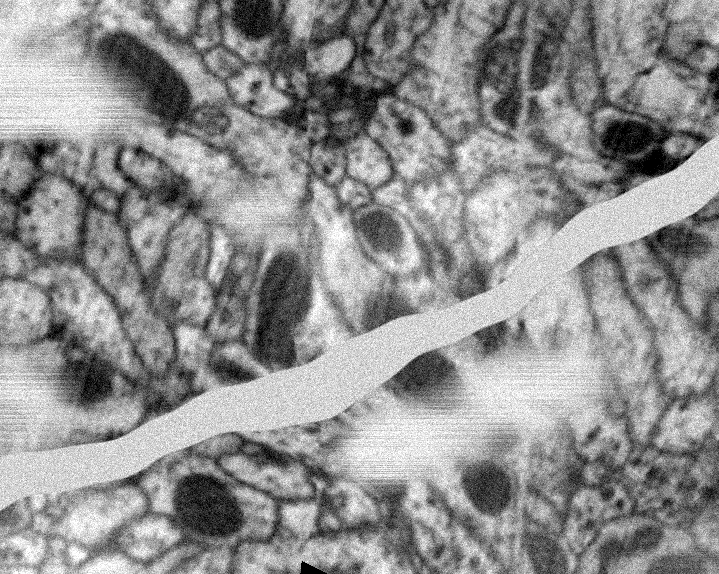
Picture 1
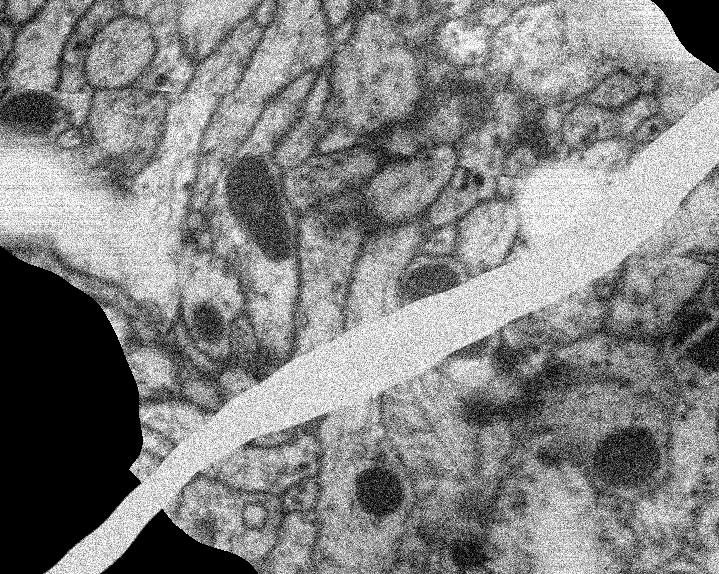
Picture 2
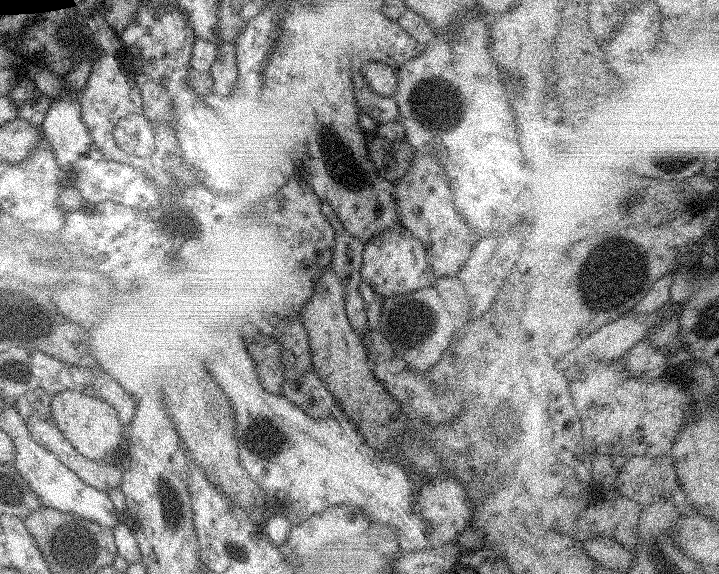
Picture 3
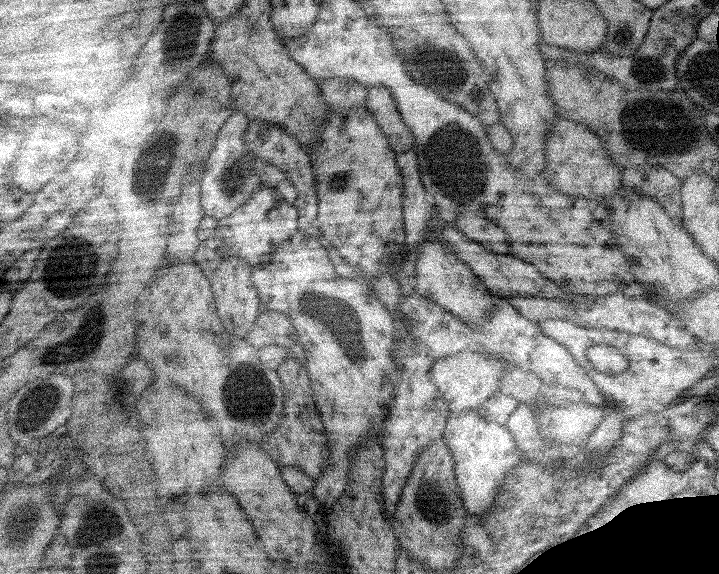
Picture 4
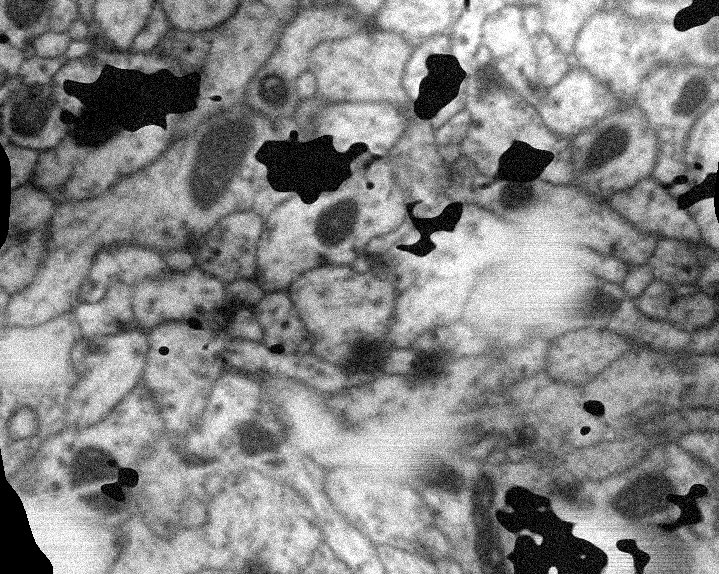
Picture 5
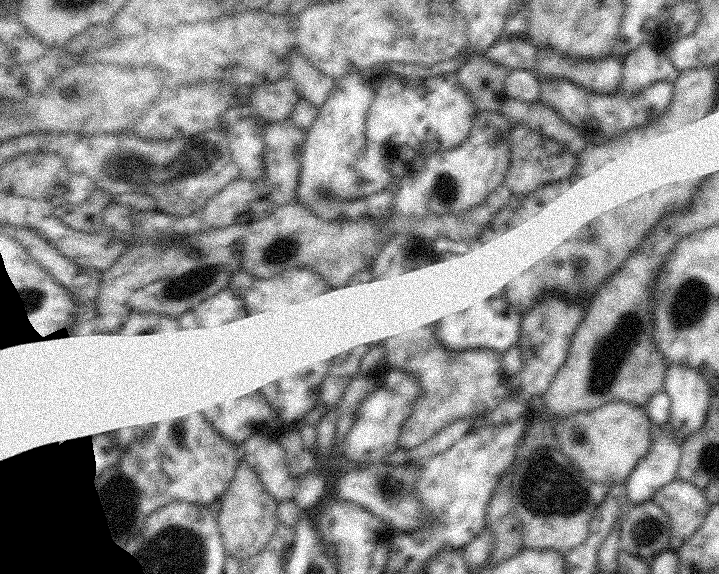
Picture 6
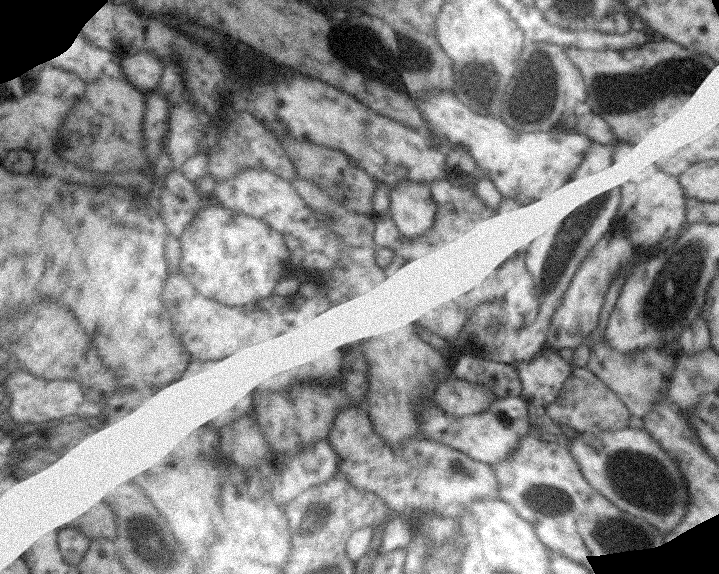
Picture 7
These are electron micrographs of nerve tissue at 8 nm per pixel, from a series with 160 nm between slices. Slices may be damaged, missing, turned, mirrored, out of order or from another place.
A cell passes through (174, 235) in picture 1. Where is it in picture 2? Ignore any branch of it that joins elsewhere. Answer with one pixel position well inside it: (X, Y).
(298, 144)

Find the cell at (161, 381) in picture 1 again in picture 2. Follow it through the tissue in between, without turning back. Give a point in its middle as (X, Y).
(128, 121)

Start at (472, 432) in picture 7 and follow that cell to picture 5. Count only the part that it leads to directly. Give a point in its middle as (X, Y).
(579, 99)

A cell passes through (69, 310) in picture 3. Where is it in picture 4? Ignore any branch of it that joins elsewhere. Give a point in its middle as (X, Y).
(578, 164)

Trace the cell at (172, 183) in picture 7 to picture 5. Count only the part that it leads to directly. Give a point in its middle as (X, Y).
(282, 328)

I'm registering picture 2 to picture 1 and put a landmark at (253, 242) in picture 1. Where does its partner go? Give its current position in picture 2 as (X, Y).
(365, 155)

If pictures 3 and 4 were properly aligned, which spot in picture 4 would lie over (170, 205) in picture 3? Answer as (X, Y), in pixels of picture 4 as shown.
(544, 286)

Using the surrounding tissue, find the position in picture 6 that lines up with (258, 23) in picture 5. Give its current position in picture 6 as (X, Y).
(558, 427)

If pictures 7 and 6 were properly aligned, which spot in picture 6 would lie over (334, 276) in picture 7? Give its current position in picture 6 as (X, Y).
(405, 192)

